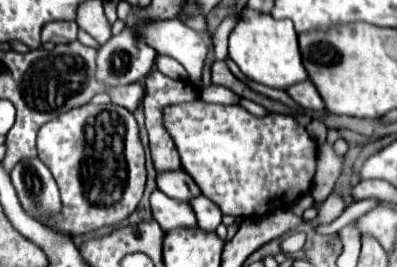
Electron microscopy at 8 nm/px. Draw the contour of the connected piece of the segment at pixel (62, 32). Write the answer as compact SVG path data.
M52 21L42 27L42 43L70 43L76 41L76 21Z

